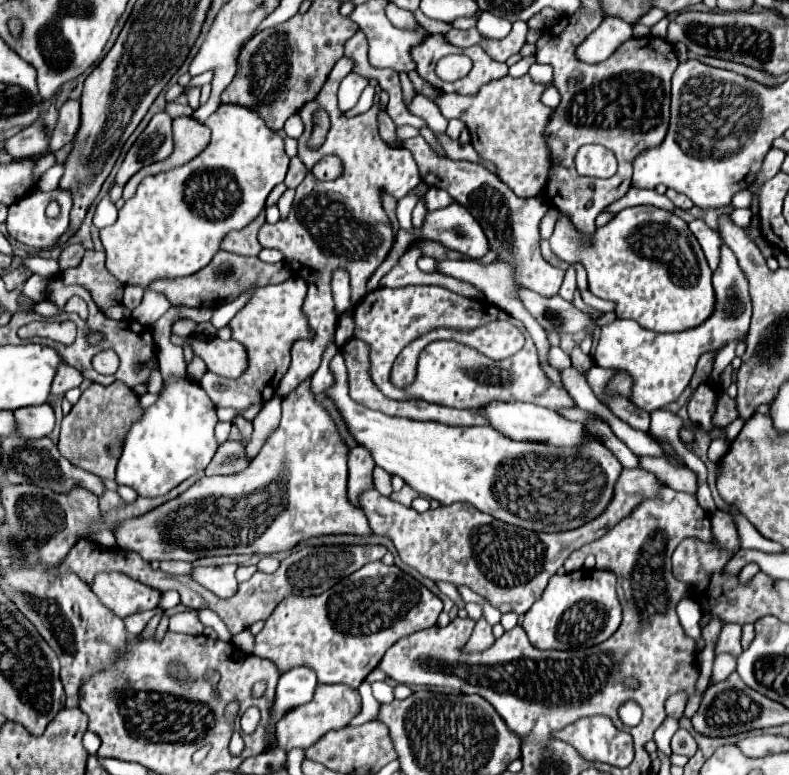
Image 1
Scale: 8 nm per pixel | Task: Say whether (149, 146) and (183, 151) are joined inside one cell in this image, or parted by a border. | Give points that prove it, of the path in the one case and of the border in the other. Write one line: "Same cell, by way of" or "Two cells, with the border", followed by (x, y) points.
Two cells, with the border (123, 188), (140, 169), (153, 165), (158, 161), (165, 161), (171, 155), (174, 148), (173, 118)

